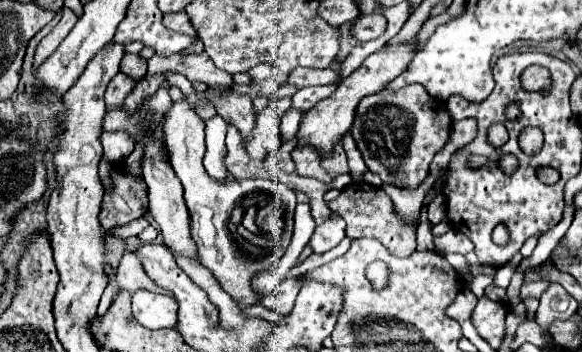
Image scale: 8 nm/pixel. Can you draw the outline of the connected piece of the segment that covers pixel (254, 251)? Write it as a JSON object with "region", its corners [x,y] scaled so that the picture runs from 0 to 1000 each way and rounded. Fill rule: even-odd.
{"region":[[[321,287],[314,293],[297,293],[294,315],[284,327],[284,406],[294,435],[294,463],[297,486],[304,491],[308,514],[314,520],[318,537],[318,577],[328,605],[328,668],[338,690],[342,707],[342,747],[352,753],[356,764],[366,770],[369,793],[383,810],[383,821],[411,861],[414,878],[424,866],[438,866],[445,849],[431,827],[431,781],[438,770],[459,764],[469,753],[493,707],[500,668],[503,668],[503,599],[507,599],[507,543],[500,543],[490,520],[466,514],[466,509],[424,509],[424,514],[407,514],[407,520],[373,520],[366,514],[352,480],[349,480],[349,440],[352,440],[352,349],[349,338],[325,304]],[[428,588],[438,588],[438,634],[445,645],[445,662],[431,662],[414,639],[414,622]]]}

